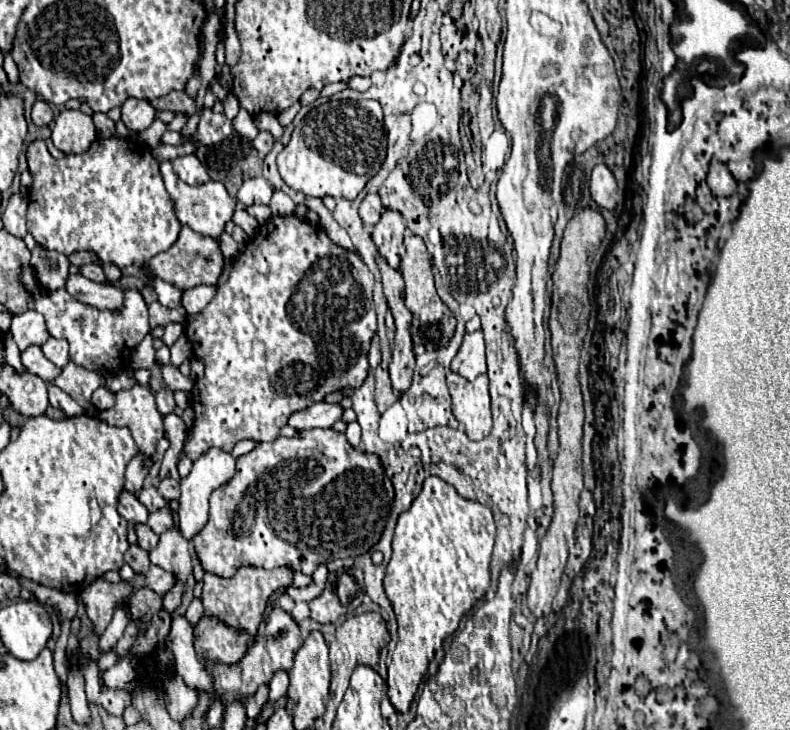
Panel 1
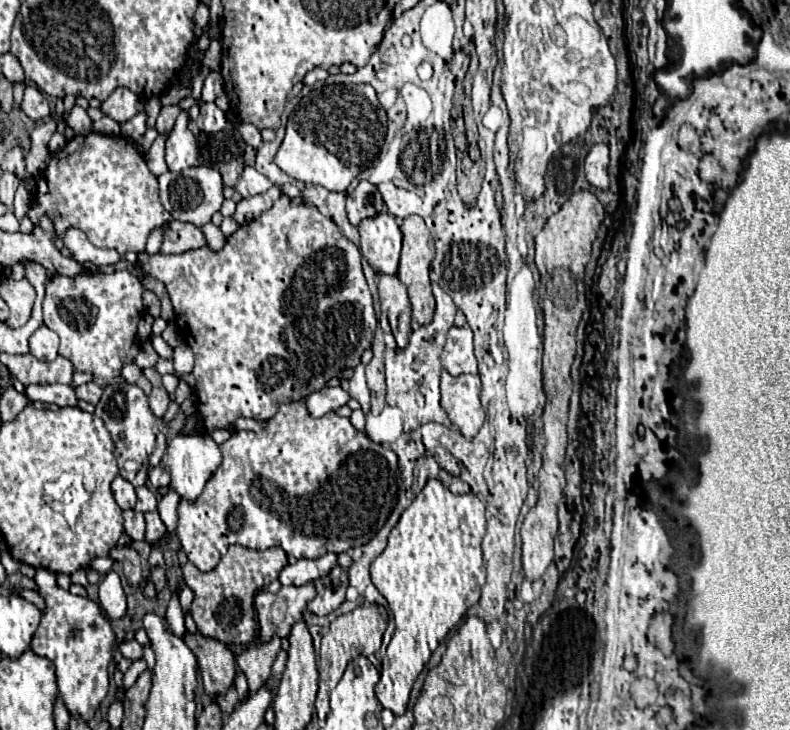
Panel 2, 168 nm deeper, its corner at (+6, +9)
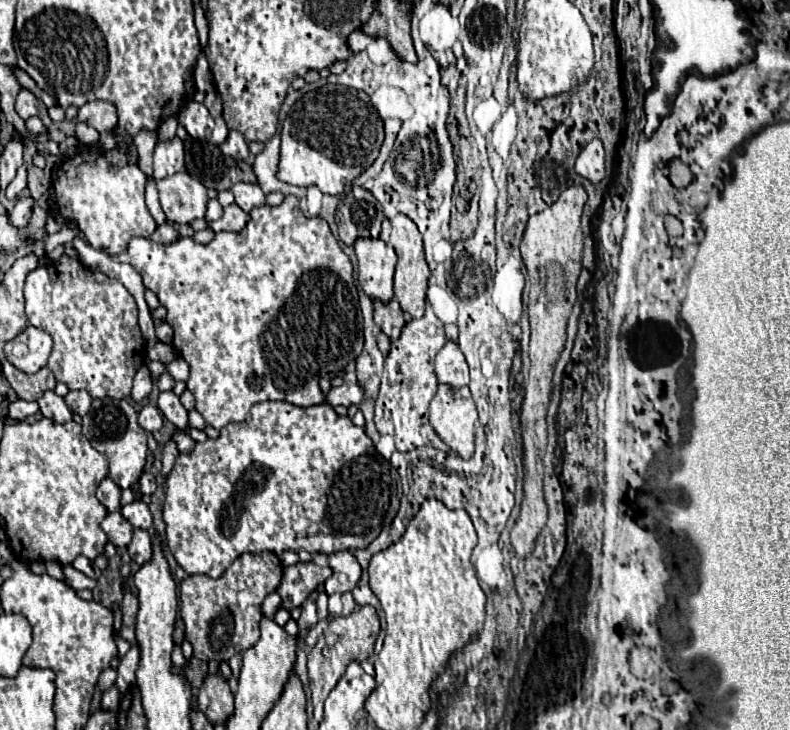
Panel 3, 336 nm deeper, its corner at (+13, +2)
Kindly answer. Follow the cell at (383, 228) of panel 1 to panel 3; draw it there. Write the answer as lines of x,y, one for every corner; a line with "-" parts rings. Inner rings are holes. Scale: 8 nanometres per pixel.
357,239
355,253
359,261
359,285
369,299
389,303
393,299
393,271
397,255
381,239

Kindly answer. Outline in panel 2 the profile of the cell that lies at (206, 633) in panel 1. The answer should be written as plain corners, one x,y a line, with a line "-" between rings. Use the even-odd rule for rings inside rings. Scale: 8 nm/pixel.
200,632
182,636
184,644
194,652
200,668
200,676
204,682
204,690
208,696
226,694
234,684
234,668
236,660
226,642
202,636

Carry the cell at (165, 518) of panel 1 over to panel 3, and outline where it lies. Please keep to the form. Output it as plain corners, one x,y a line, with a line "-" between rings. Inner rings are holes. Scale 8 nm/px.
135,529
133,539
127,545
127,549
129,549
129,557
137,565
143,565
145,561
151,559
151,535
147,531
143,531
143,529

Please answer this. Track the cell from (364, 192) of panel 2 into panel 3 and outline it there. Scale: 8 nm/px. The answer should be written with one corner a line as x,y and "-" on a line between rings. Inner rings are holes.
353,187
335,213
339,239
345,245
353,245
355,239
377,239
383,219
381,203
363,187

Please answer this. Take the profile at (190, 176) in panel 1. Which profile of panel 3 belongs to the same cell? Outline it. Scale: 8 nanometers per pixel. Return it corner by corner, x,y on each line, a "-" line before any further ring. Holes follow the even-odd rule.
179,137
171,141
163,141
155,147
153,153
153,175
155,179
163,179
167,175
183,171
183,141

